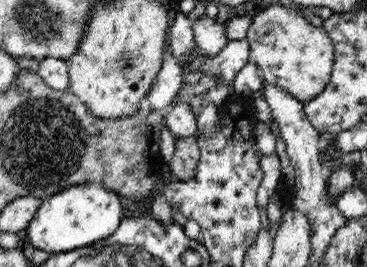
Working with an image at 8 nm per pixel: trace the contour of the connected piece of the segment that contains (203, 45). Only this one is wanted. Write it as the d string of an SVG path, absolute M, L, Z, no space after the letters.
M200 18L192 24L195 50L193 55L216 55L227 43L225 26L212 18Z

